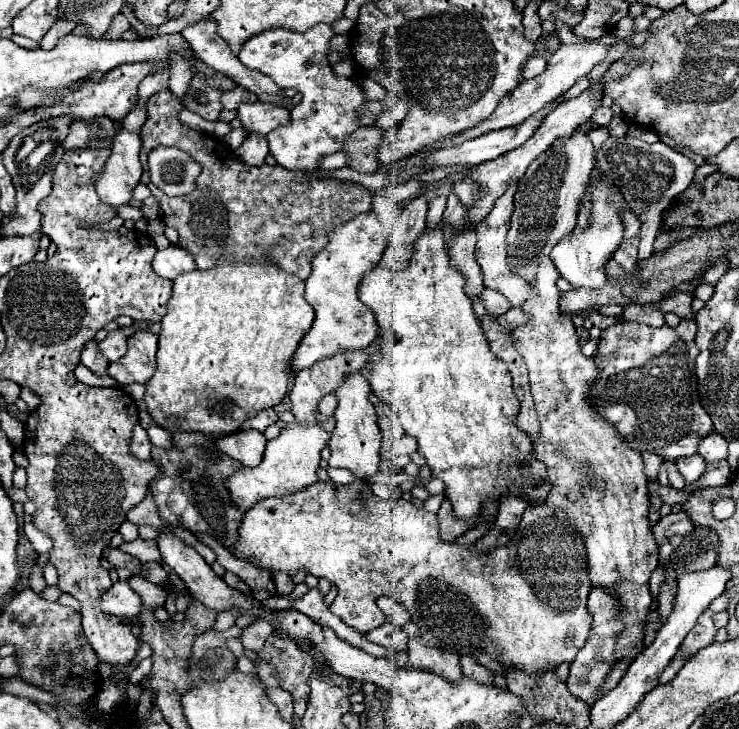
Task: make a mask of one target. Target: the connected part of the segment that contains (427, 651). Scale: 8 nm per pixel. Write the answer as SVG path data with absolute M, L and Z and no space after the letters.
M420 636L408 640L408 664L416 668L426 668L432 672L442 672L448 680L456 680L462 676L458 656L450 650L442 650L438 646L426 646Z

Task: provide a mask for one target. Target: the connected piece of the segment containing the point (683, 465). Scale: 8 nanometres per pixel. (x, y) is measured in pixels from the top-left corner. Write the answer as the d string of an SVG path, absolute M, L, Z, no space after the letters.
M692 454L692 456L686 456L686 458L676 460L676 466L678 466L678 472L682 474L684 482L686 484L692 484L692 482L696 482L704 474L706 462L702 460L702 456Z

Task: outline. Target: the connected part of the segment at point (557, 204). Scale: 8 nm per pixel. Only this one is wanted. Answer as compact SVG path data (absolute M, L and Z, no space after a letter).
M576 128L570 138L556 140L550 150L546 150L528 166L526 174L518 180L518 190L514 196L514 214L510 220L506 246L508 246L510 270L516 276L522 276L524 280L530 280L534 284L530 292L530 300L526 300L526 304L522 306L522 310L528 312L532 318L528 324L512 330L514 346L518 354L524 358L530 372L530 394L534 398L536 414L540 420L540 434L532 438L532 452L536 460L542 460L546 464L548 476L554 476L552 490L546 502L550 506L562 508L586 538L590 582L600 584L600 586L610 586L616 592L616 596L620 596L620 602L624 606L622 622L626 624L616 644L616 660L620 660L620 658L634 658L644 648L642 630L648 616L648 608L652 604L648 578L658 564L658 554L656 554L658 548L656 548L650 522L648 522L650 500L646 492L646 474L644 474L642 456L628 446L626 438L622 438L620 432L608 420L604 420L604 416L598 414L598 410L594 408L590 400L592 384L600 372L596 368L596 362L592 358L586 358L580 352L572 318L562 316L558 310L560 292L556 288L556 280L560 278L560 274L548 256L552 246L558 244L562 236L570 234L576 226L578 202L588 184L588 176L594 168L594 146L590 138L586 136L588 136L586 132Z

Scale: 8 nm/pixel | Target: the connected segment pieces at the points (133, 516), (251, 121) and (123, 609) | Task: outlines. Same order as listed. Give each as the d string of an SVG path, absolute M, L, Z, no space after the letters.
M148 494L134 510L130 510L130 516L128 516L130 522L134 524L150 524L152 528L162 528L164 522L162 518L158 516L158 508L156 508L156 502L152 498L152 494Z
M258 100L254 104L240 104L238 118L248 132L268 134L276 126L286 124L286 120L290 120L290 112L284 106L276 106L276 104Z
M114 582L108 592L102 594L100 598L102 612L118 618L136 618L140 612L140 596L128 586L128 582Z

